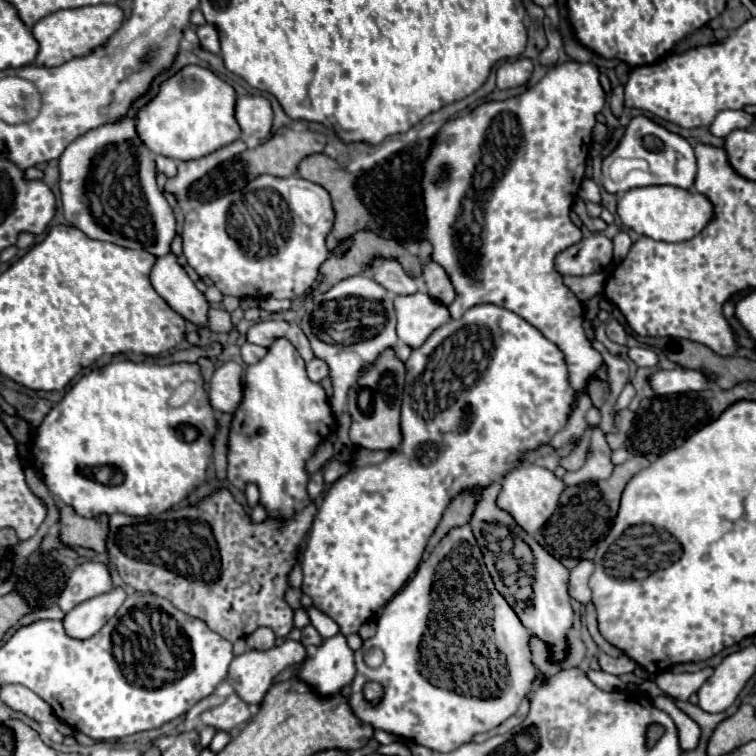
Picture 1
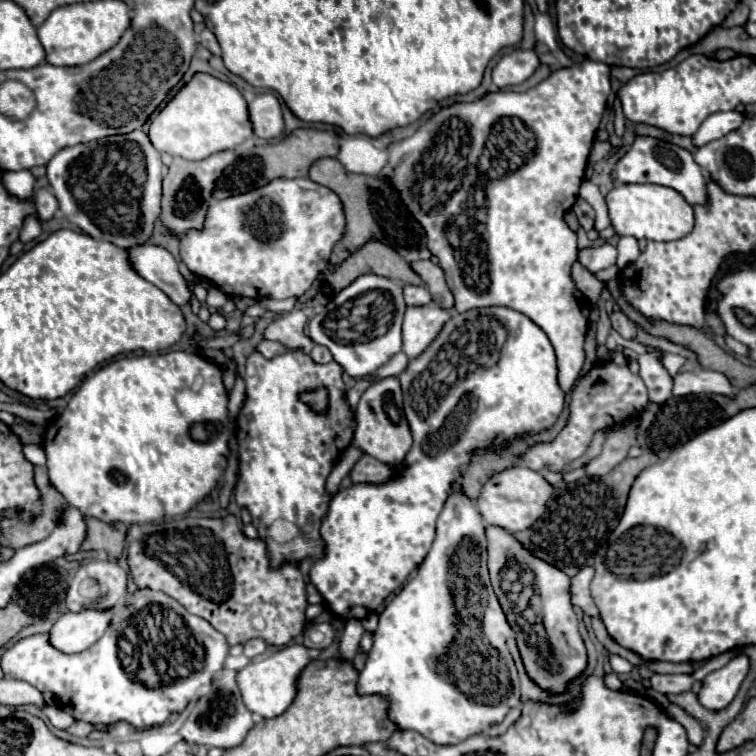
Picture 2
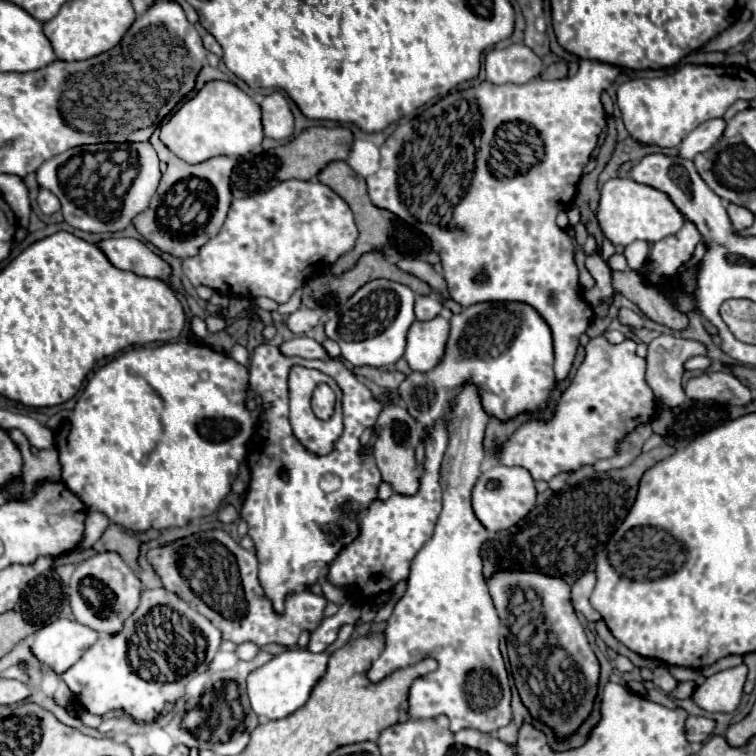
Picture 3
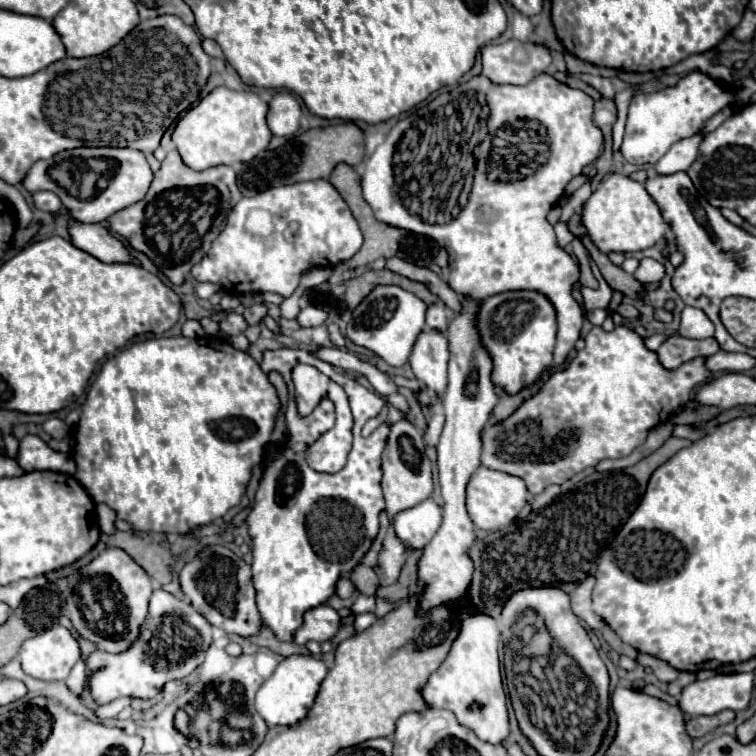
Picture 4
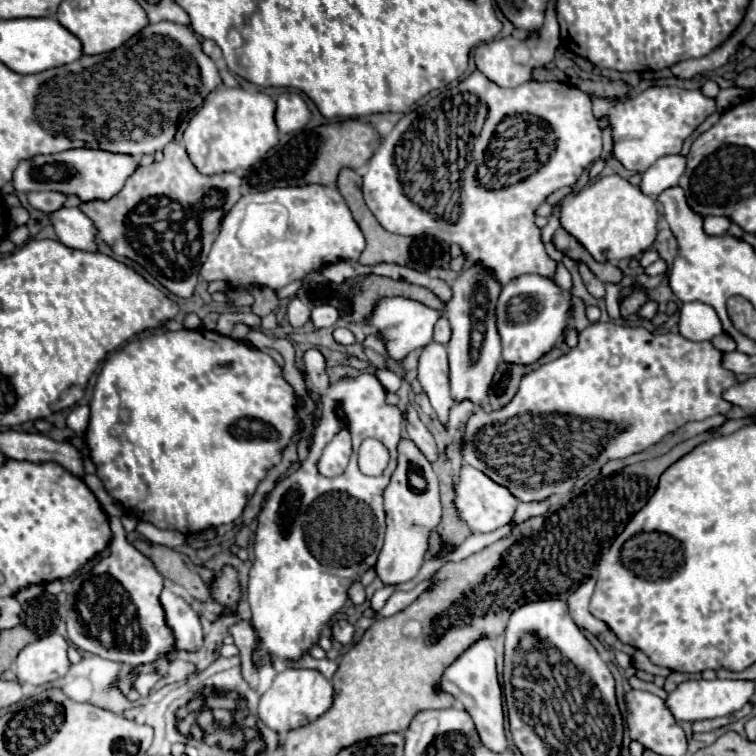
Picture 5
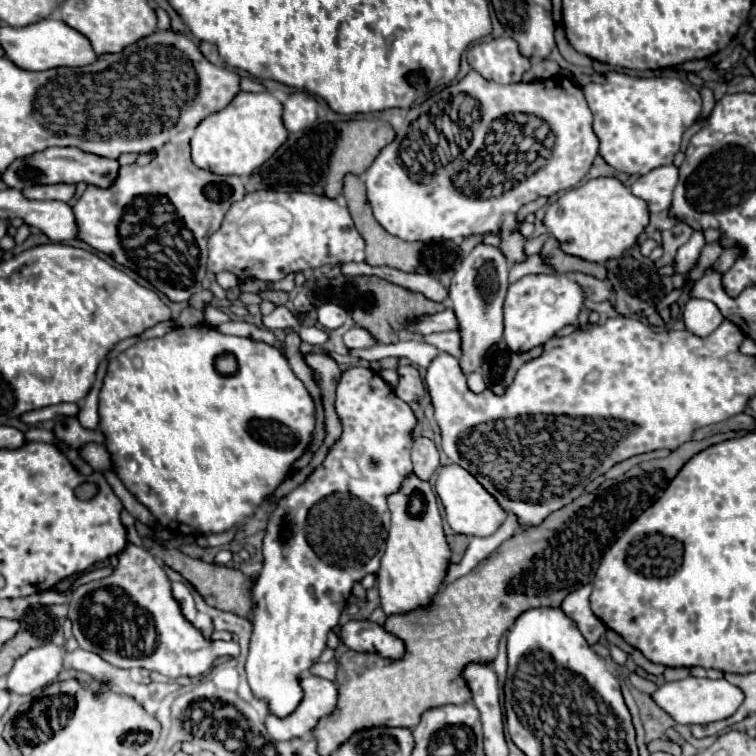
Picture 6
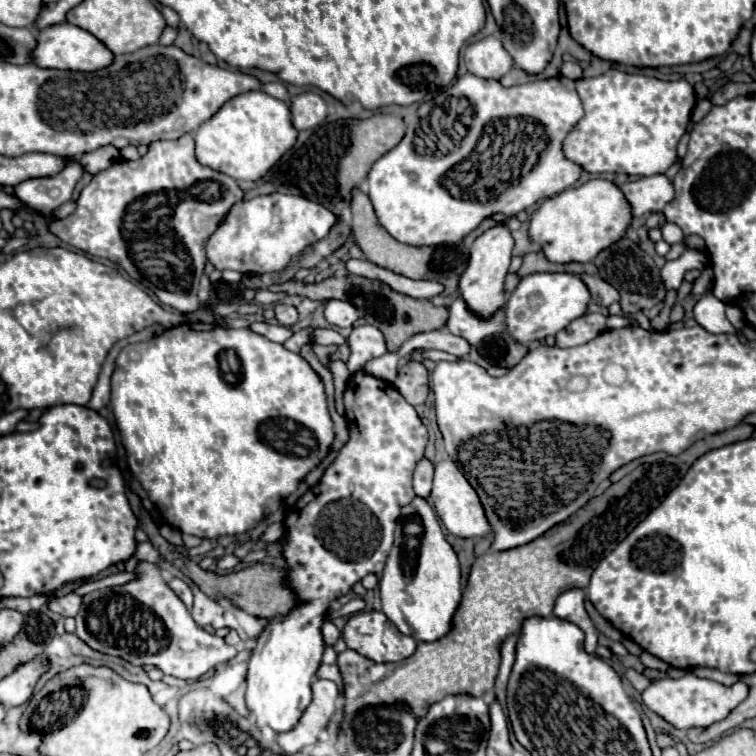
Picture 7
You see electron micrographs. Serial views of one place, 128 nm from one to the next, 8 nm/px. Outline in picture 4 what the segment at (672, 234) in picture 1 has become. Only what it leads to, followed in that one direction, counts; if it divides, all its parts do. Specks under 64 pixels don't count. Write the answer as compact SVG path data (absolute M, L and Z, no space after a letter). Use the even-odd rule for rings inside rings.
M608 174L600 182L598 190L586 200L582 208L582 220L592 242L606 254L636 252L650 248L658 244L664 238L664 234L670 230L670 224L664 220L660 206L652 200L646 188L640 182L620 174Z

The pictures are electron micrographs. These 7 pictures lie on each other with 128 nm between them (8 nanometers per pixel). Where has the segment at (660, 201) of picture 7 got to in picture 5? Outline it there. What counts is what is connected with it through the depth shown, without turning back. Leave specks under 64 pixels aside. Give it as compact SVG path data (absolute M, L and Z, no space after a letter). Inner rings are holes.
M682 154L662 156L642 174L640 190L648 196L658 196L662 190L676 186L680 176L684 174L684 164L686 164L686 156Z

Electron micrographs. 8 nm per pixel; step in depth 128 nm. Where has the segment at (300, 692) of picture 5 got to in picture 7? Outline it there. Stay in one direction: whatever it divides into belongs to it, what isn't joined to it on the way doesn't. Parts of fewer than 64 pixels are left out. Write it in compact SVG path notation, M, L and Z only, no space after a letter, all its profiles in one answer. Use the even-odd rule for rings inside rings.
M316 680L312 684L312 702L304 710L304 716L298 720L296 728L292 732L278 732L276 742L278 746L294 754L306 744L314 744L318 738L318 732L328 724L330 716L336 712L336 698L338 698L338 686L330 680Z

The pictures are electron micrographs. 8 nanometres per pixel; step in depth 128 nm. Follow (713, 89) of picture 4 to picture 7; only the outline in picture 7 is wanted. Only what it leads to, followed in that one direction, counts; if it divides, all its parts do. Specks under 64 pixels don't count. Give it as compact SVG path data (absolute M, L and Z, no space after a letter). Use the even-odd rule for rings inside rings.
M608 70L598 78L576 80L576 90L584 104L586 116L564 140L566 158L582 164L582 168L588 172L626 172L634 176L664 174L676 162L676 144L688 128L690 112L696 102L694 88L686 80L664 82L642 74Z

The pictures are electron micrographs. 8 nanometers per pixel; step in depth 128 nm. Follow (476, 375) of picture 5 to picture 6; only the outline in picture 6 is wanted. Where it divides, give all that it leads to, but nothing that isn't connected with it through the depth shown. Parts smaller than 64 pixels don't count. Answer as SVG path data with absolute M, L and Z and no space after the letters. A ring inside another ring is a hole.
M478 244L456 270L450 284L450 302L460 332L460 368L466 376L474 374L482 364L488 348L502 340L502 302L508 290L508 262L498 246Z

